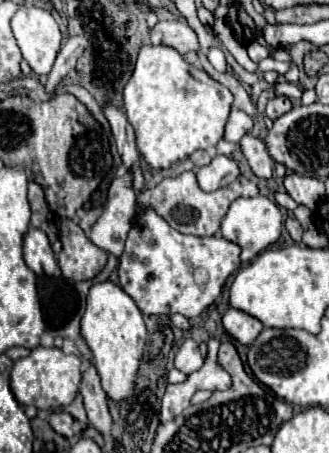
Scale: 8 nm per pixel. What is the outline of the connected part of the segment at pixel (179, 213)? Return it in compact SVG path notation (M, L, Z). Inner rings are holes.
M194 171L180 173L176 177L162 179L154 189L146 189L142 195L138 195L138 207L152 207L160 217L168 221L170 227L174 227L180 233L190 233L198 237L214 235L220 229L222 215L228 211L228 205L240 197L256 197L260 195L260 189L254 181L240 175L230 187L218 189L214 193L206 193L198 187Z

